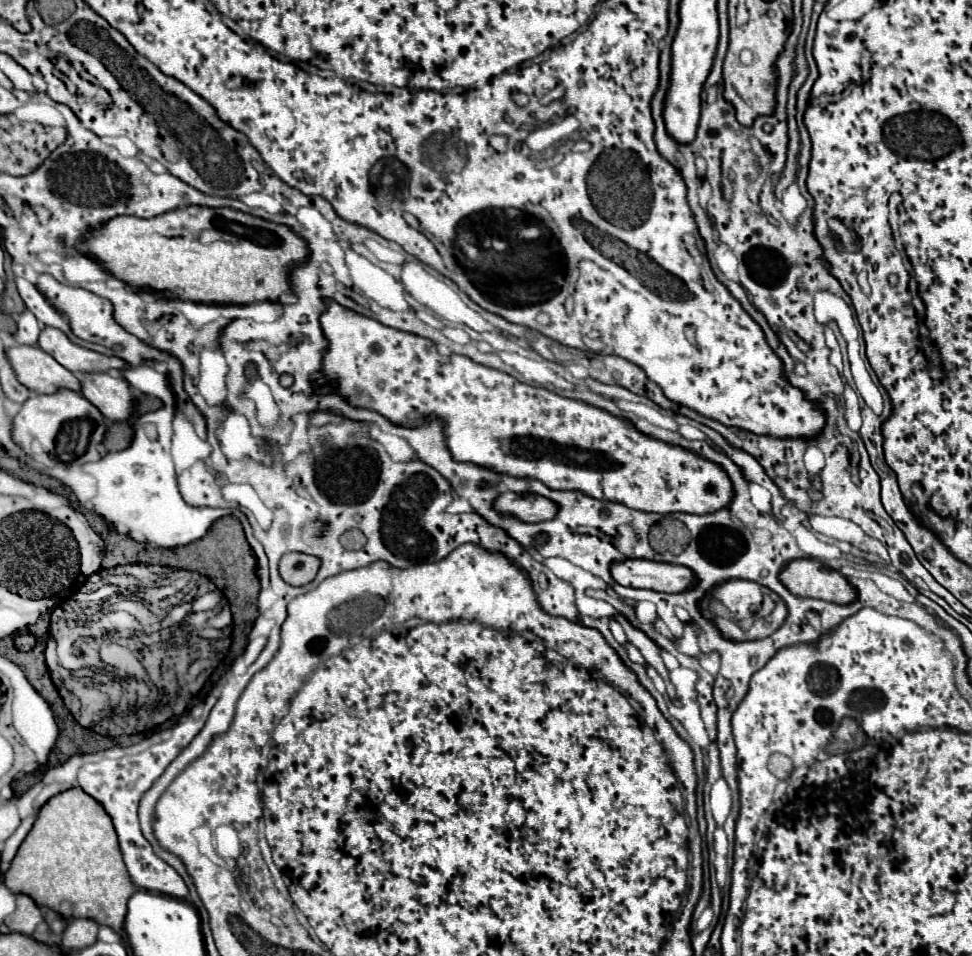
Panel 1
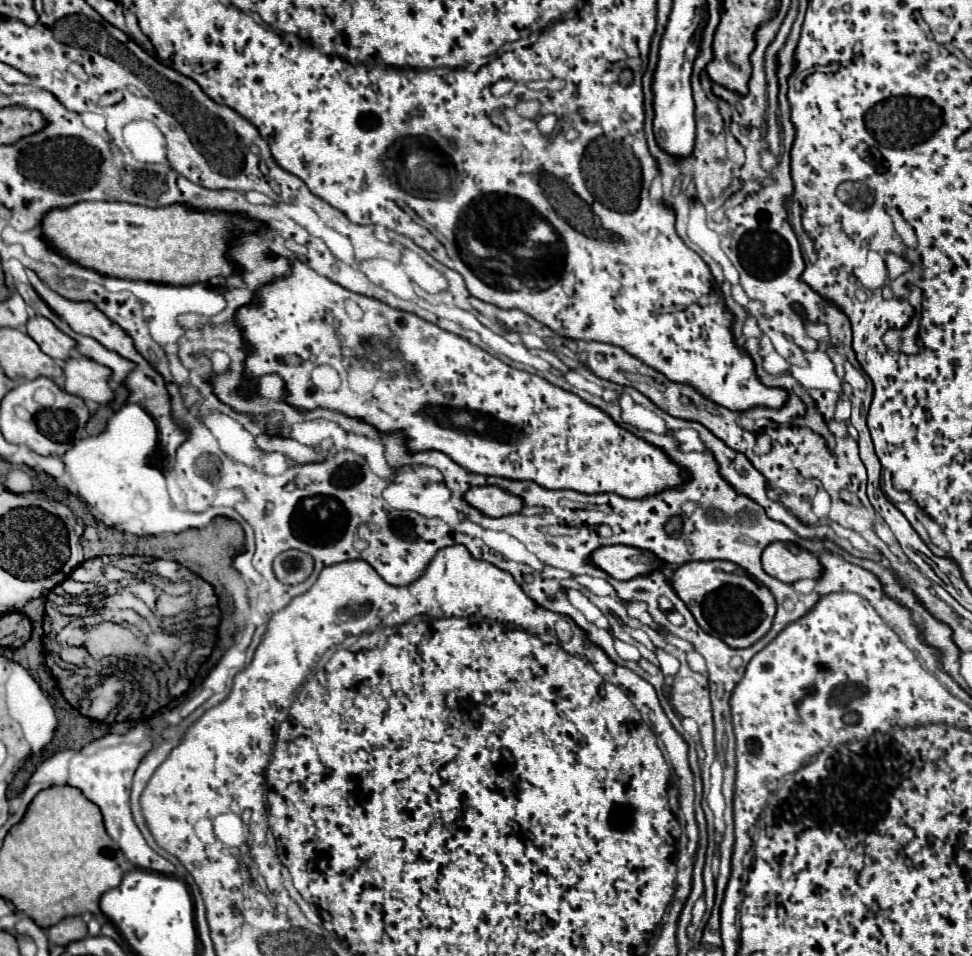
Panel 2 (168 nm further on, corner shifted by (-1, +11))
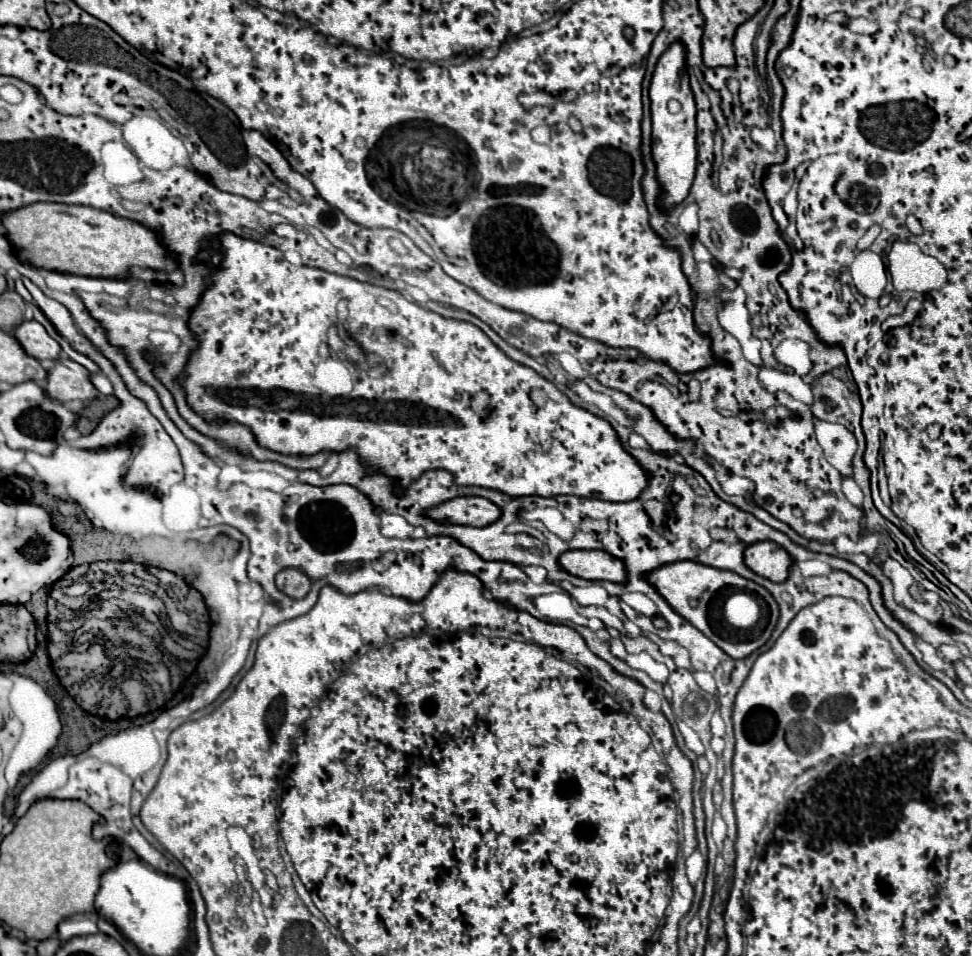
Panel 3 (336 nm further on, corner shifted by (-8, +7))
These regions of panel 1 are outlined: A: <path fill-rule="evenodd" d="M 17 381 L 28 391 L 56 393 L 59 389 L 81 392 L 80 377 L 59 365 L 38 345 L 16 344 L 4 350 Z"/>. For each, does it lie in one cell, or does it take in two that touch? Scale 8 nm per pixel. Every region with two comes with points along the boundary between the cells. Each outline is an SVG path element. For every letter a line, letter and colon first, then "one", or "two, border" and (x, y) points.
A: one

